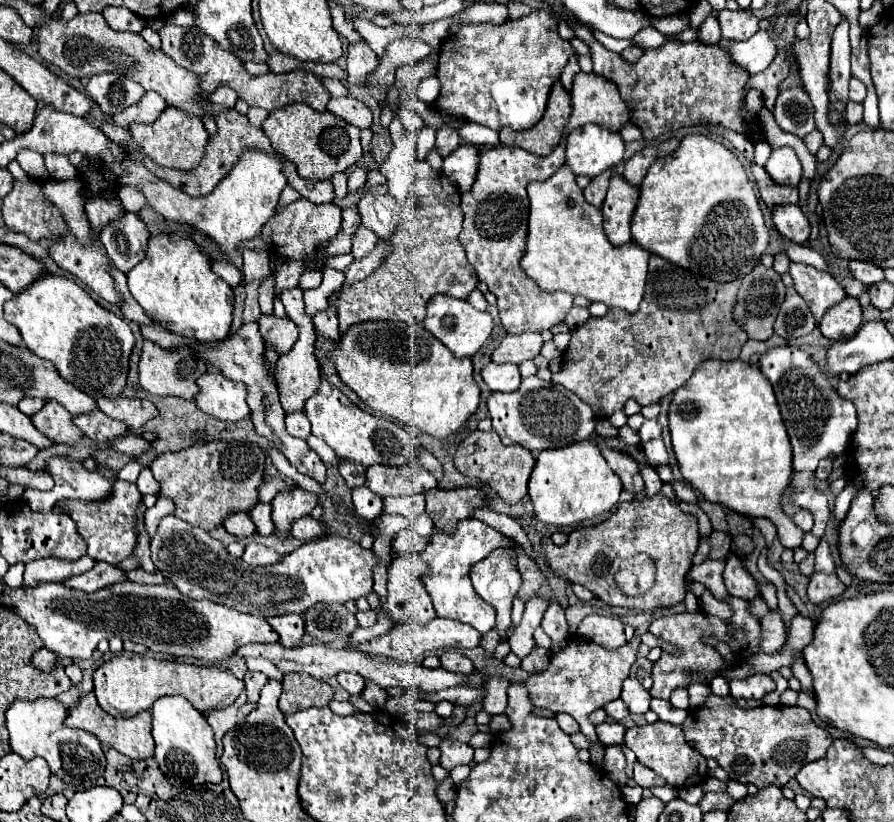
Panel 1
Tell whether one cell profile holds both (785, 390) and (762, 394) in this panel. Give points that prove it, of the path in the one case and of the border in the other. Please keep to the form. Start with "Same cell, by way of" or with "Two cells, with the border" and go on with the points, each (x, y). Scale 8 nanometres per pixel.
Two cells, with the border (759, 367), (762, 374), (768, 378), (773, 386), (782, 418), (790, 437), (794, 470)

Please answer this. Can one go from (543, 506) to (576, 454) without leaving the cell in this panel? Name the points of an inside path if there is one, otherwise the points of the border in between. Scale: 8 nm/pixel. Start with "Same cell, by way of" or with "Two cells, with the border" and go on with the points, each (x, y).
Same cell, by way of (557, 477)

